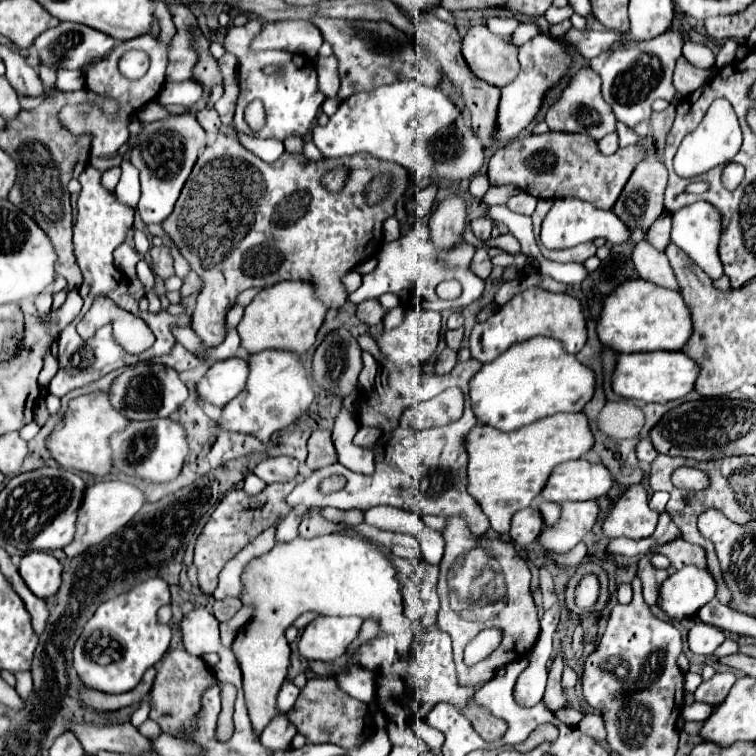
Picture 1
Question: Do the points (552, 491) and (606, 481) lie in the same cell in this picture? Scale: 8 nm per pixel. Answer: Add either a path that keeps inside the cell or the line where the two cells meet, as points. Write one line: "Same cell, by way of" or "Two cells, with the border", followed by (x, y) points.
Same cell, by way of (579, 486)

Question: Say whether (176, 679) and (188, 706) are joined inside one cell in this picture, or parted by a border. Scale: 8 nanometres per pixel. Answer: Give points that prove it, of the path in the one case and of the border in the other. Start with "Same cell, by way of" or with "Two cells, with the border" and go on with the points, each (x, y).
Same cell, by way of (188, 692)

